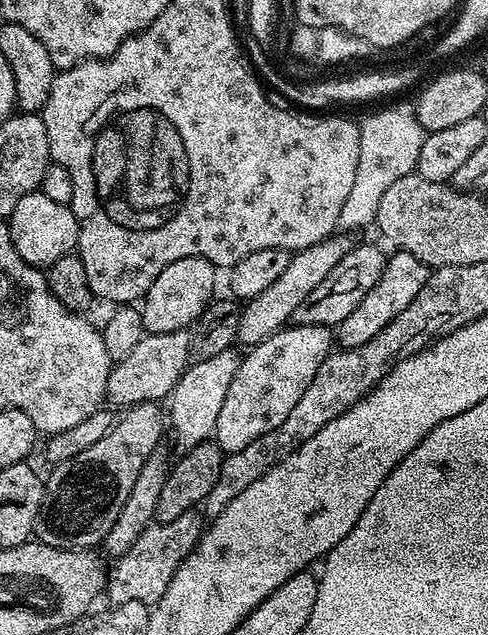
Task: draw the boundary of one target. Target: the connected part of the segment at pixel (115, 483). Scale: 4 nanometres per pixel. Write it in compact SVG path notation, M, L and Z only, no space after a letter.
M149 402L147 404L134 404L127 409L128 412L125 416L121 415L117 419L116 423L108 429L108 433L101 438L100 441L94 442L88 450L83 450L75 458L72 458L68 461L64 461L61 464L55 465L51 469L52 471L52 490L50 486L50 491L43 497L43 505L39 511L39 516L35 522L34 536L37 541L40 541L43 544L48 544L51 547L64 548L64 549L91 549L93 546L91 544L96 544L107 537L108 532L114 526L114 522L118 518L118 514L124 507L129 503L128 495L132 492L132 487L137 487L138 481L141 479L142 473L145 471L146 465L149 463L150 457L157 451L156 443L160 440L160 434L164 430L164 420L160 417L160 407L161 405L156 402Z

